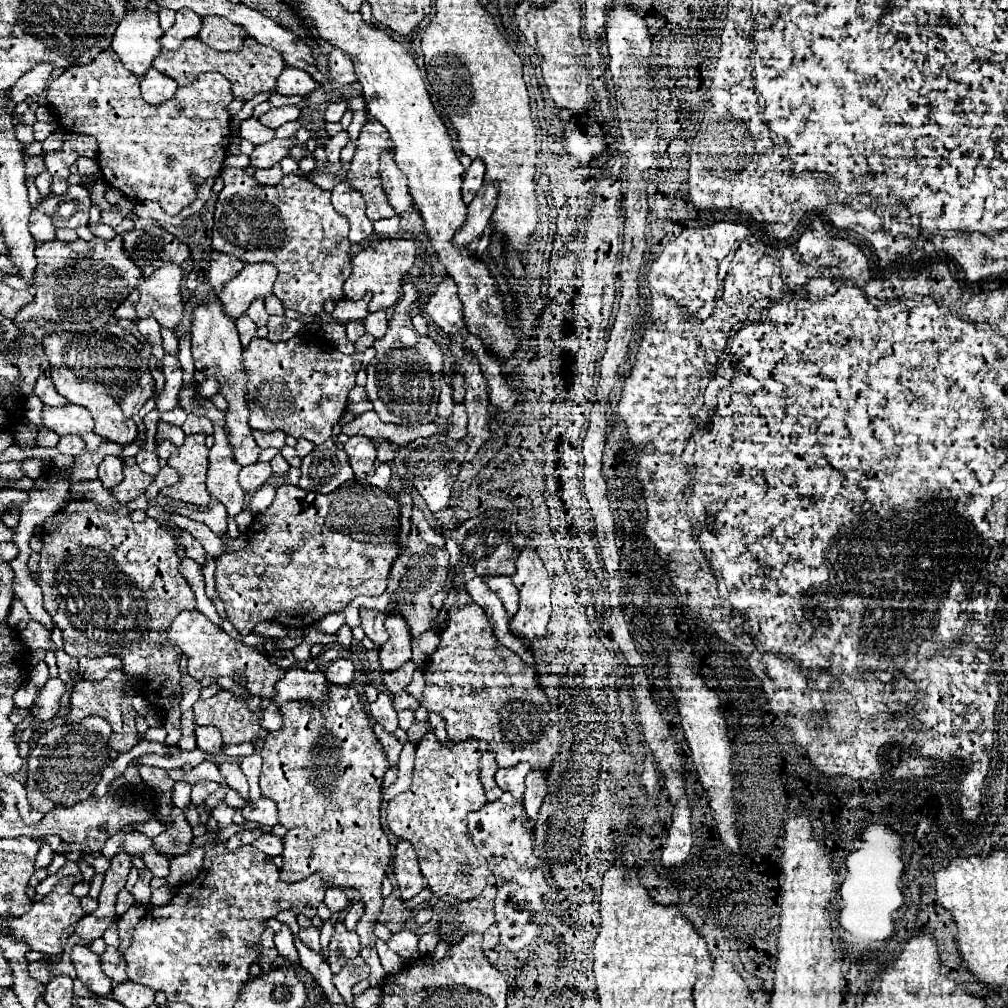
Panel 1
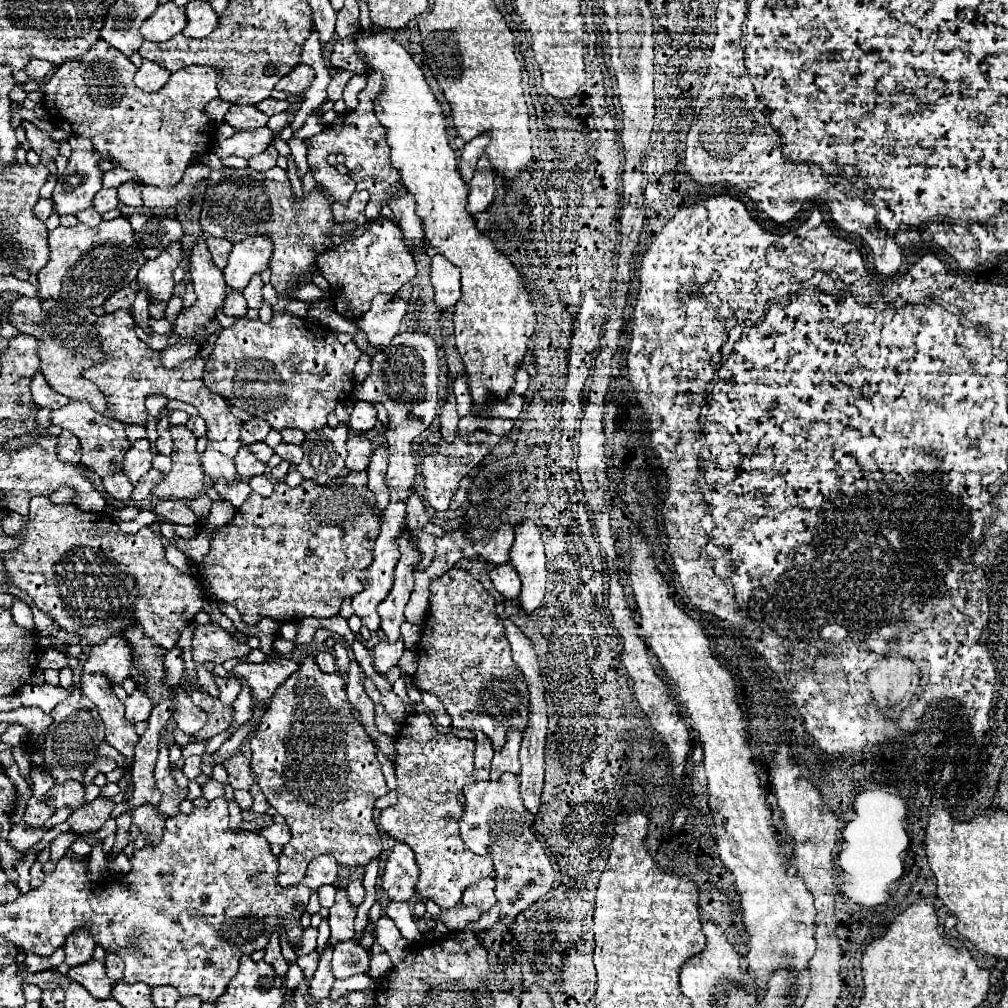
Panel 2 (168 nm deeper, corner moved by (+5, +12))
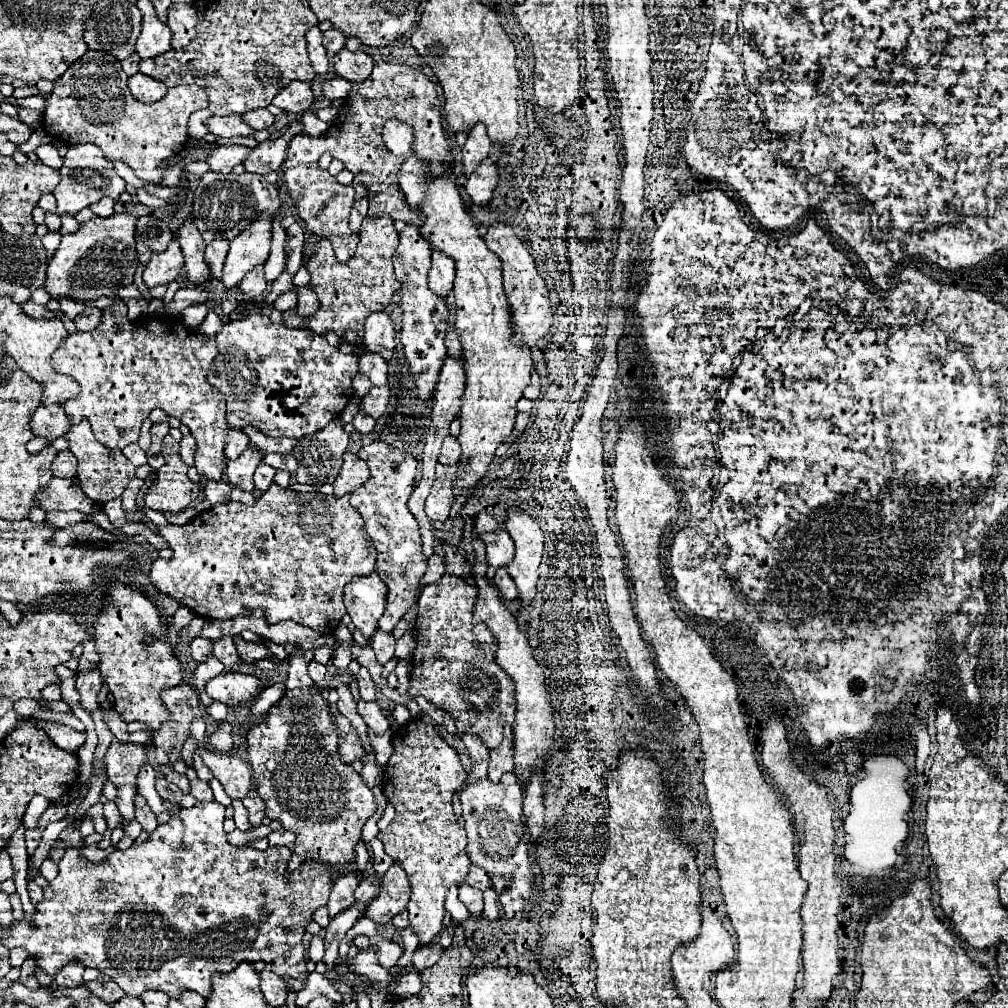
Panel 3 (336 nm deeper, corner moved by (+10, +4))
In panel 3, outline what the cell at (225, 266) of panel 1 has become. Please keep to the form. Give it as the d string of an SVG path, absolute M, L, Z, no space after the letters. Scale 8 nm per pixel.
M212 241L206 247L206 263L214 275L214 279L222 279L222 263L228 253L228 241Z

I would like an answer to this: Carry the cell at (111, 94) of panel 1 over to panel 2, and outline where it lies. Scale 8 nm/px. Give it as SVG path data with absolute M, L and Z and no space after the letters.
M99 39L91 51L81 55L75 61L59 67L49 83L43 87L45 91L45 109L49 111L49 119L53 127L63 129L69 135L91 135L95 149L103 157L113 157L121 163L123 169L133 169L139 175L139 183L155 185L155 187L173 187L181 181L185 169L193 159L201 159L207 149L211 151L215 141L213 125L205 115L205 105L217 97L217 75L211 67L191 65L171 73L169 83L161 87L157 93L145 93L133 83L137 67L115 47Z

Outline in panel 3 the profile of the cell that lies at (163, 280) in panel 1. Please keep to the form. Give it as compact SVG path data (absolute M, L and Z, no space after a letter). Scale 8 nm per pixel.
M172 241L166 251L154 255L150 259L150 263L144 267L142 277L144 277L146 287L156 287L156 285L174 281L180 275L182 265L184 265L184 257L182 257L180 245L176 241Z

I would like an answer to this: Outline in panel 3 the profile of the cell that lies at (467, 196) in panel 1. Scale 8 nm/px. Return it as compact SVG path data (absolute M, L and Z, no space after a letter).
M476 123L474 129L468 133L466 145L462 147L462 165L464 165L466 177L470 177L470 173L480 165L480 161L488 157L490 147L492 147L492 143L486 135L484 123Z

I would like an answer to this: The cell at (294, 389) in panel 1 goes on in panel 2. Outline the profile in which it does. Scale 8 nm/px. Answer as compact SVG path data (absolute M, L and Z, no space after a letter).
M275 311L269 323L241 317L231 327L223 329L217 337L213 353L207 359L203 383L213 393L223 395L231 405L265 419L277 431L287 427L309 433L325 427L327 415L335 409L335 405L353 395L353 367L359 361L359 357L361 351L353 341L341 345L337 341L337 335L329 331L325 325L311 321L307 317L293 317L287 311Z

